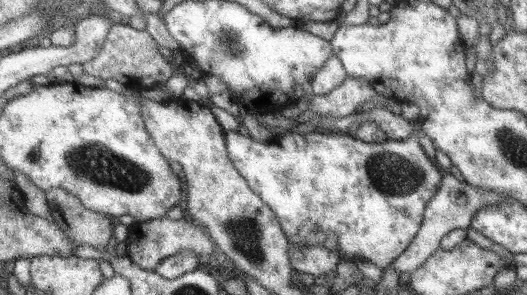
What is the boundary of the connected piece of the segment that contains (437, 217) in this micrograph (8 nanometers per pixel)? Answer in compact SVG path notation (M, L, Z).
M449 171L441 175L441 183L439 187L435 189L435 195L427 201L425 209L423 209L423 219L421 219L421 227L415 235L415 239L409 243L409 247L397 255L397 261L391 263L393 271L397 275L411 275L413 271L417 271L435 251L439 251L439 241L451 233L453 229L471 229L471 219L477 211L481 211L481 207L489 207L489 205L495 205L503 199L511 199L509 195L501 195L501 193L495 193L495 191L485 191L485 189L477 189L469 183L463 183L463 181L457 181Z

